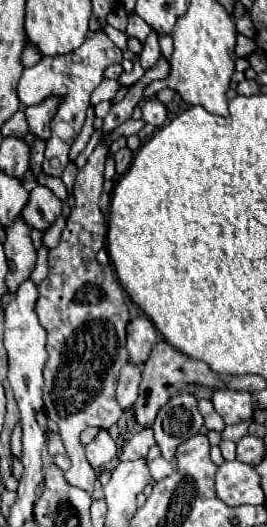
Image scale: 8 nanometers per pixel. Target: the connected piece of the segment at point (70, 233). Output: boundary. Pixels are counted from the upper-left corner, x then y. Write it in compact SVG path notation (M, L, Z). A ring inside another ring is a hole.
M161 58L151 70L145 72L145 76L137 84L133 84L127 90L125 98L119 104L111 106L111 112L103 120L103 128L101 128L103 136L101 136L99 144L93 150L93 154L89 156L87 164L79 170L79 174L75 178L75 186L73 186L75 206L71 208L71 214L67 218L67 226L61 232L59 246L49 250L49 276L39 284L39 300L35 304L35 312L39 316L39 322L47 330L49 360L43 368L43 376L45 376L45 386L43 386L45 414L51 422L55 422L57 432L63 438L67 456L71 458L71 468L65 472L67 484L83 488L89 494L95 488L97 474L85 460L85 446L79 442L79 436L89 426L111 428L121 418L123 410L119 408L119 402L115 400L115 382L117 382L117 376L119 376L119 370L123 368L123 364L129 362L129 354L127 354L127 348L125 348L125 326L129 322L129 310L127 310L125 300L123 300L123 288L121 288L121 284L115 276L115 270L111 266L101 266L95 260L95 254L105 246L105 236L107 236L105 216L99 210L99 198L103 194L103 164L107 160L107 150L109 150L107 138L117 126L121 126L125 120L131 118L133 108L141 100L143 88L147 84L151 84L153 80L163 80L167 76L169 76L169 64L165 62L165 58Z

